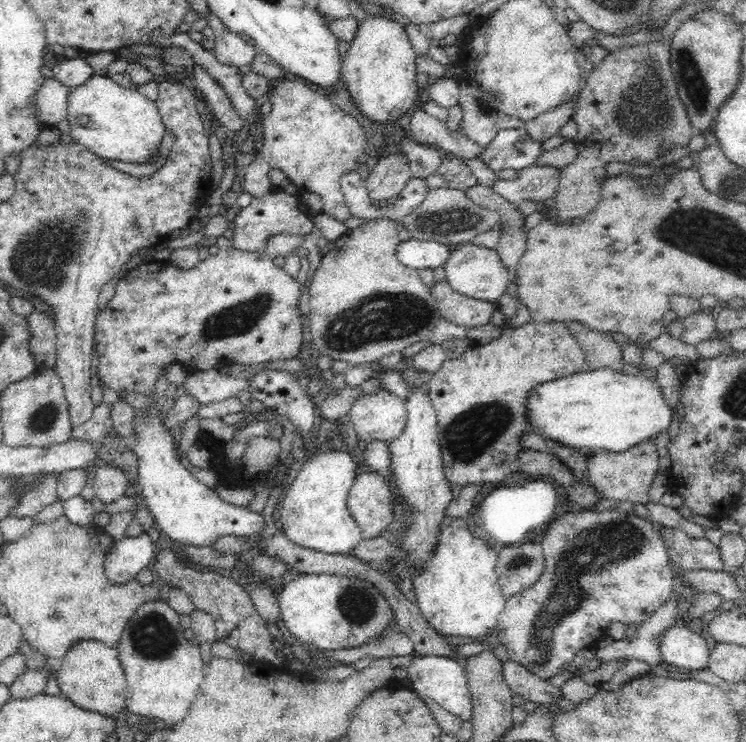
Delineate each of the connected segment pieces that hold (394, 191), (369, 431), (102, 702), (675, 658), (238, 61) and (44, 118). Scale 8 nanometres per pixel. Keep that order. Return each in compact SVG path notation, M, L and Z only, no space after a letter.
M399 150L396 154L378 159L372 170L369 169L364 184L369 197L381 201L399 195L410 177L409 161Z
M384 388L353 400L348 414L361 443L380 440L390 444L406 426L405 402Z
M97 640L78 641L72 645L63 656L62 664L57 670L57 684L61 696L84 710L97 712L106 717L115 716L125 707L127 685L117 654L115 647L104 645Z
M674 625L660 637L658 650L666 665L688 668L688 670L706 669L710 651L701 635L687 627Z
M209 10L205 18L214 31L214 46L211 50L218 62L226 66L246 66L259 53L256 47L244 41L240 35L225 30L222 21Z
M44 79L40 90L36 92L35 110L39 126L50 127L60 124L67 118L68 96L70 88L66 87L56 79Z

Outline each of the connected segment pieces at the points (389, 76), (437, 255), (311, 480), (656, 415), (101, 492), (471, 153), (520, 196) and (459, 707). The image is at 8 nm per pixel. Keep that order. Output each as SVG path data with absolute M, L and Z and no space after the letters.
M367 15L359 22L358 32L343 55L341 74L346 90L357 110L376 124L393 127L417 100L420 84L417 82L416 56L405 26L394 20Z
M411 238L400 242L396 256L404 266L422 270L443 266L451 252L452 248L444 244Z
M320 449L314 453L282 495L277 511L279 530L298 546L350 556L362 539L361 528L347 508L348 494L357 478L355 471L356 464L348 452Z
M611 368L586 369L572 376L539 384L531 390L526 405L528 423L532 425L530 431L542 435L548 442L558 441L582 452L601 450L622 453L640 442L652 440L658 433L666 432L672 423L672 409L664 401L657 378L623 374Z
M109 465L96 470L91 486L96 493L95 497L105 506L125 496L128 484L128 478L118 468Z
M424 110L415 111L410 116L409 136L421 145L436 147L442 153L458 158L476 158L485 149L476 142L468 140L458 130L452 131L446 123L429 115Z
M532 164L520 170L516 179L498 179L491 189L514 205L524 200L531 200L542 206L543 201L555 195L559 178L558 168Z
M416 656L409 665L407 678L412 682L412 691L436 701L444 710L458 716L464 722L471 721L473 714L472 695L462 663L445 656Z

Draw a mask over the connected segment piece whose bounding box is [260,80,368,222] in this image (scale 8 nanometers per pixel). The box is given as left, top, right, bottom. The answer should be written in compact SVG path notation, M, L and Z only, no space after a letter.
M306 80L274 82L269 100L270 113L262 118L263 144L260 154L264 160L271 168L281 170L301 191L320 195L324 213L330 214L340 222L352 217L340 187L340 176L344 172L356 170L356 163L364 160L360 155L366 154L368 138L362 124L350 114L343 113L329 98L321 96Z

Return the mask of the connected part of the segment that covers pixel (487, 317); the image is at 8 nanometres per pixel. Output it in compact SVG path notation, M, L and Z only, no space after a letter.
M445 278L431 287L431 293L441 318L456 326L464 326L467 329L470 326L484 326L492 320L495 304L454 292Z

